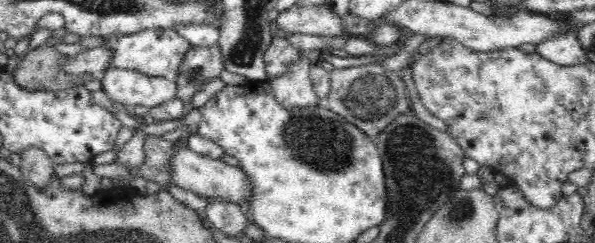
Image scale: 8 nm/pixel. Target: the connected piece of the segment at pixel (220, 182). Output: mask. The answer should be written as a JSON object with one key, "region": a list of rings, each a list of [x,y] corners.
{"region":[[[175,146],[175,152],[170,158],[171,183],[188,189],[206,198],[228,198],[236,204],[247,203],[251,198],[251,181],[240,166],[231,166],[219,159],[210,158],[194,152],[187,147]]]}

